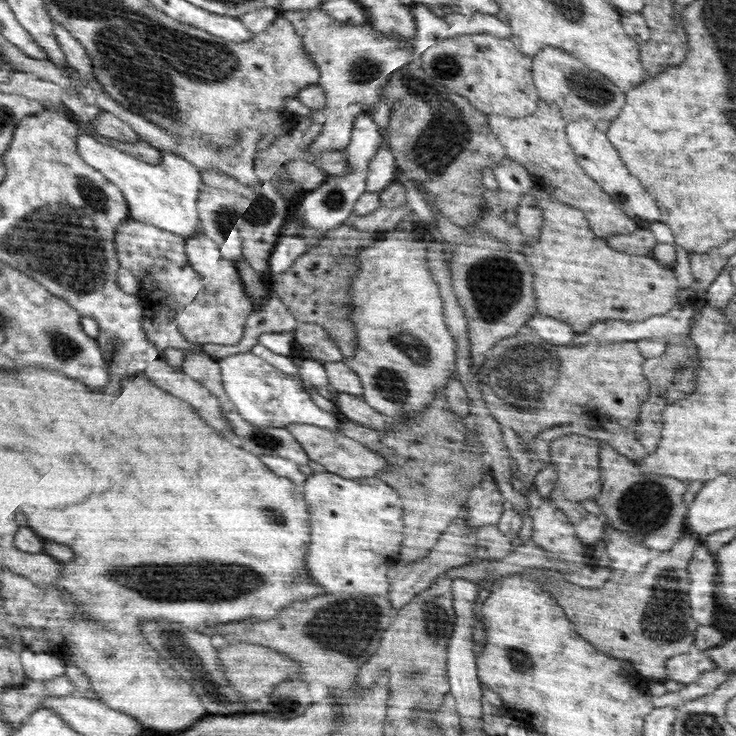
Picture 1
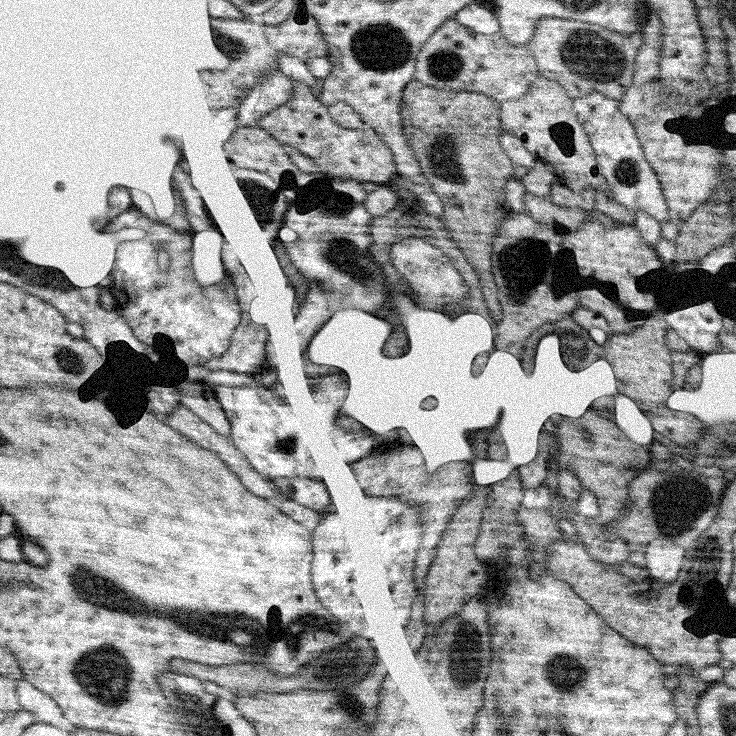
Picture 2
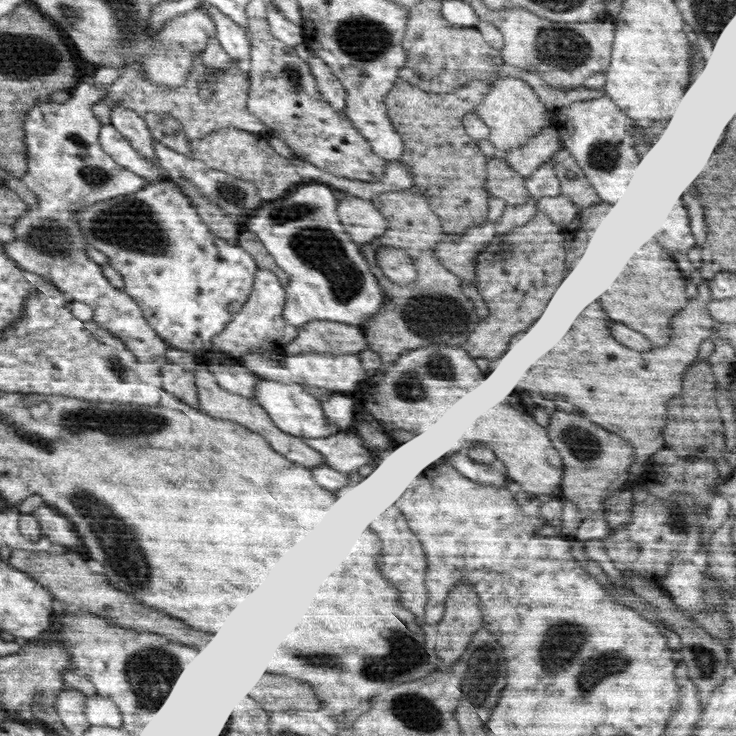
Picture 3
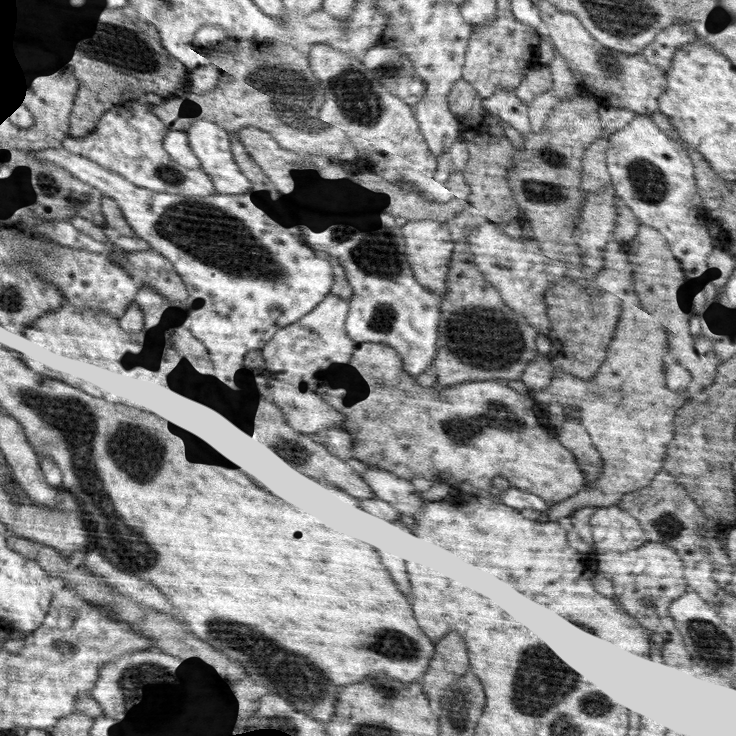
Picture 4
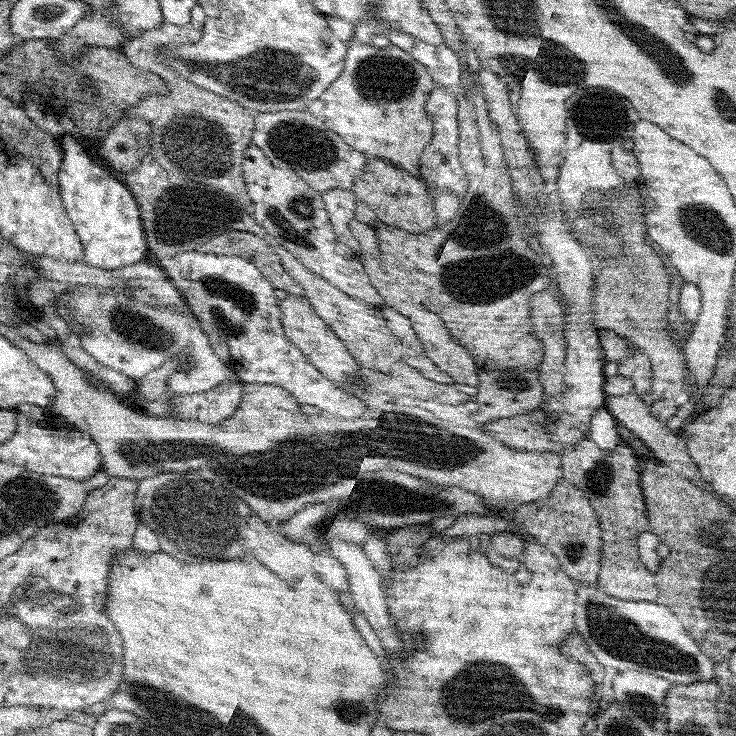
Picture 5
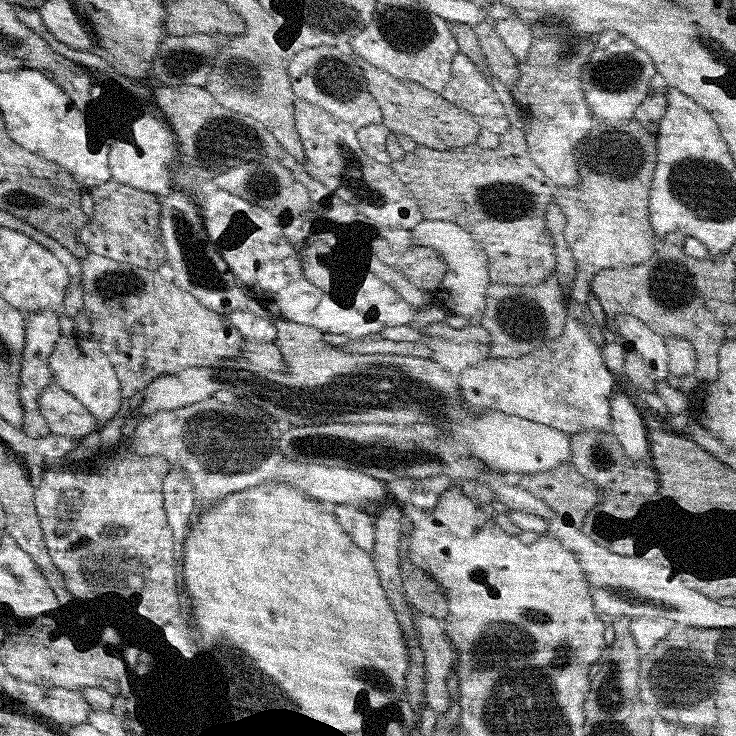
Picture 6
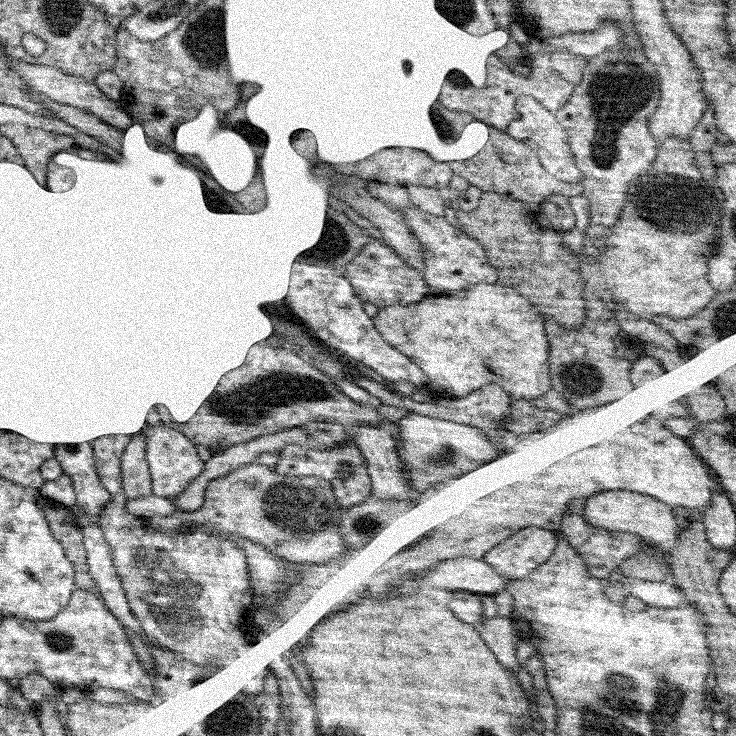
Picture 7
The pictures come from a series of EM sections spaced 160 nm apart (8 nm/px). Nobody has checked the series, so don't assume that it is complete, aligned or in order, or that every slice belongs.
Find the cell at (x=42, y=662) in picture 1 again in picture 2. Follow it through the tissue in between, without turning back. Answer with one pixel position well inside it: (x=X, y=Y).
(x=46, y=709)

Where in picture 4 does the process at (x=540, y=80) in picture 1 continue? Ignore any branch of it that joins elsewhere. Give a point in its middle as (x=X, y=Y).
(x=611, y=79)

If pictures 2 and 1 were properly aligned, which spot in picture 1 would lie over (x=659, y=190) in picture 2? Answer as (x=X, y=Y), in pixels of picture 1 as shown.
(x=655, y=216)

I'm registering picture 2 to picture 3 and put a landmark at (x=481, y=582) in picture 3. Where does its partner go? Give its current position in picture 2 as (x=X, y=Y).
(x=469, y=576)

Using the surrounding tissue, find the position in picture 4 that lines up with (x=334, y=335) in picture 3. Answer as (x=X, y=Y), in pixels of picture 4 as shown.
(x=382, y=351)

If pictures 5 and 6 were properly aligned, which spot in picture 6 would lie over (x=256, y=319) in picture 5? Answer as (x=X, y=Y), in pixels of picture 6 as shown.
(x=279, y=262)

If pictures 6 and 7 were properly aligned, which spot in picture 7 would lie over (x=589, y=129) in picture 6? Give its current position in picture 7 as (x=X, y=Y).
(x=647, y=172)

